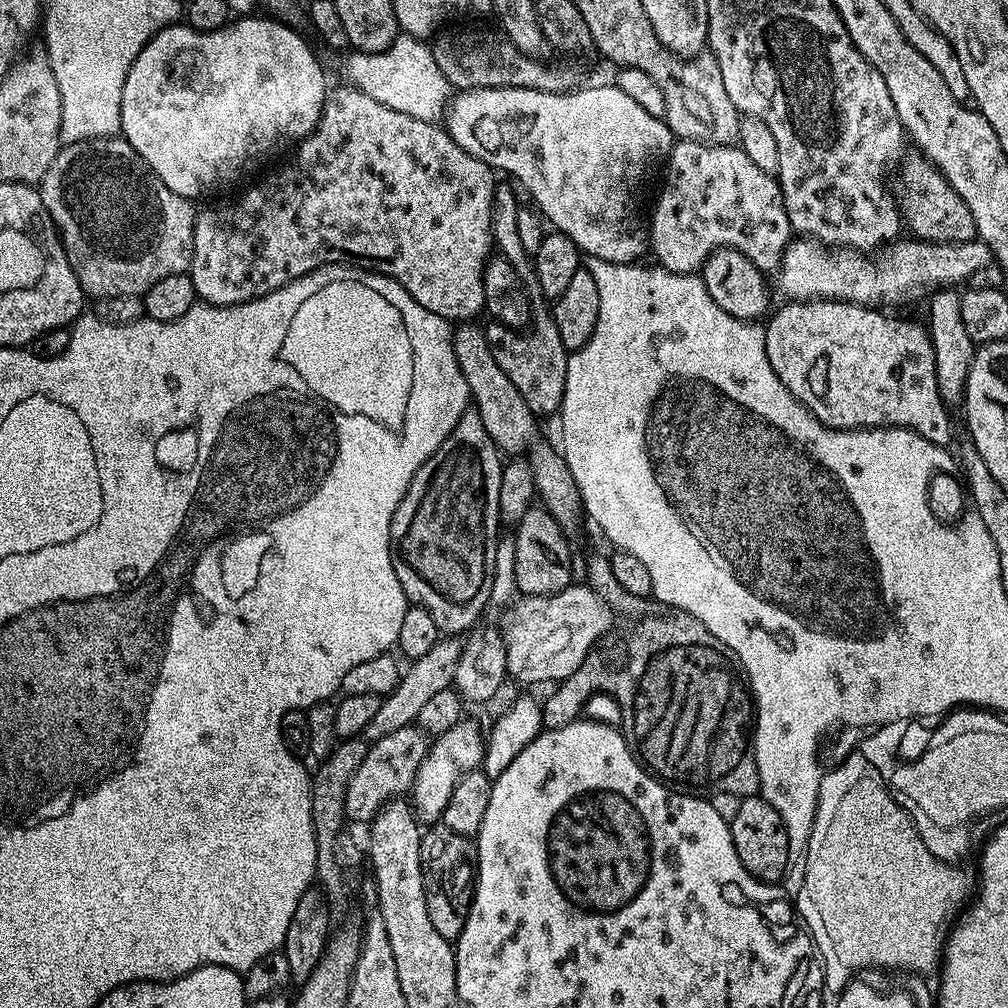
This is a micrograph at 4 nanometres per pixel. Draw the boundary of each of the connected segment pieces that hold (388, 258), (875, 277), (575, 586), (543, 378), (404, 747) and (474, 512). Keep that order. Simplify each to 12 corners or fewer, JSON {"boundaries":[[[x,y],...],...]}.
{"boundaries":[[[327,93],[289,164],[197,211],[205,305],[325,264],[485,311],[498,176]],[[796,238],[774,279],[792,302],[923,301],[994,260],[979,238],[904,238],[875,264]],[[584,582],[520,596],[502,623],[513,681],[570,678],[614,613]],[[551,315],[497,322],[490,354],[535,416],[564,401],[570,352]],[[416,726],[371,741],[346,788],[348,820],[367,825],[403,797],[426,758]],[[474,410],[390,526],[394,574],[441,633],[492,599],[502,453]]]}

